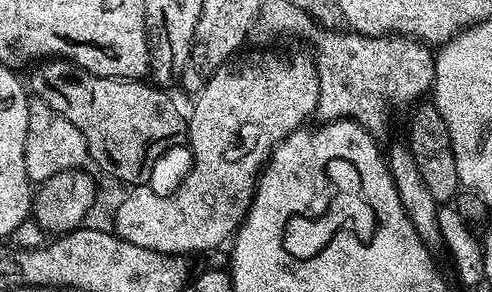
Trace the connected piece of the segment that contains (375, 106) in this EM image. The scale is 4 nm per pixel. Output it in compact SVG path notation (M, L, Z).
M326 33L326 36L318 43L318 52L313 52L312 58L318 70L318 84L320 85L320 95L318 97L317 118L322 121L332 119L353 119L359 123L367 132L378 131L386 123L386 110L390 103L406 103L413 105L423 98L422 95L431 90L434 85L434 56L435 52L427 44L419 43L417 39L406 39L402 35L355 35L353 33Z

